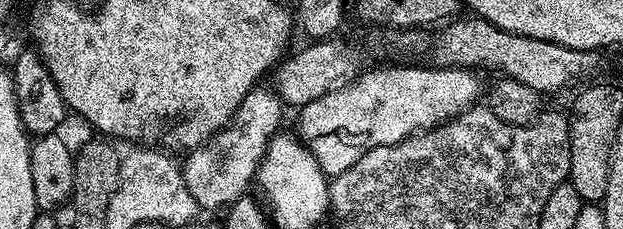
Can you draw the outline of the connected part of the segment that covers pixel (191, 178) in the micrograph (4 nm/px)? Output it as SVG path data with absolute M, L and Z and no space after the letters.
M264 87L250 89L246 98L242 98L240 108L228 126L216 133L208 143L200 148L191 149L183 157L184 182L201 209L223 209L245 195L249 191L248 183L253 183L256 171L260 168L260 160L264 157L269 141L281 131L282 101L271 87Z

